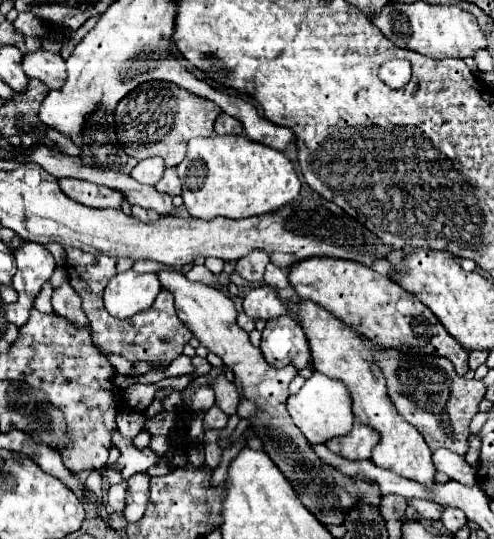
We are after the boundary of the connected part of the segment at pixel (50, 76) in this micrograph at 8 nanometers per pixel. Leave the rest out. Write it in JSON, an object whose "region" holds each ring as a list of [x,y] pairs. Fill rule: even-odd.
{"region":[[[36,49],[26,53],[22,59],[22,69],[28,77],[40,79],[48,89],[60,89],[66,79],[66,65],[58,53]]]}

